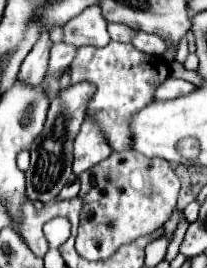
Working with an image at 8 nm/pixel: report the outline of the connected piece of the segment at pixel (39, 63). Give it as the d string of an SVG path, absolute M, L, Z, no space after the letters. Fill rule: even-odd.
M45 31L35 47L29 51L29 55L25 57L21 71L19 71L19 79L29 83L29 85L41 85L45 73L47 73L47 63L49 63L49 49L51 49L51 39L49 39L49 31Z

